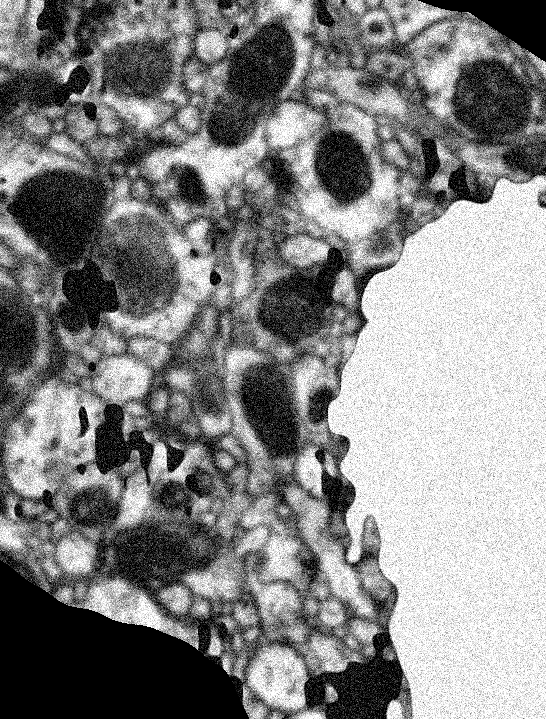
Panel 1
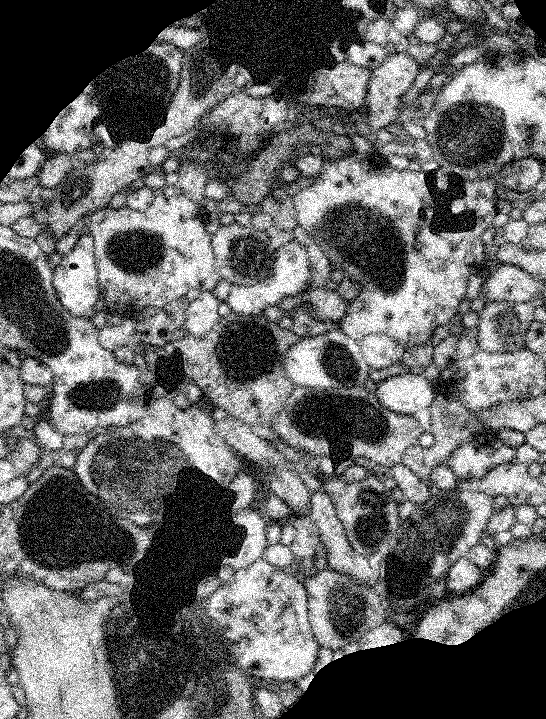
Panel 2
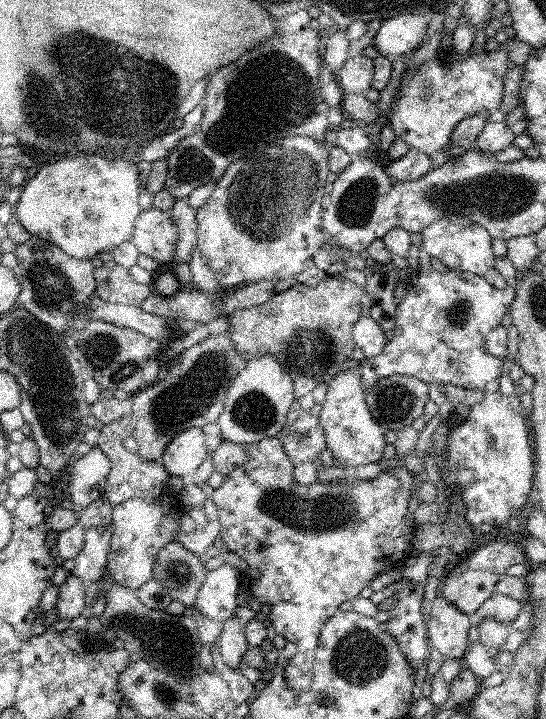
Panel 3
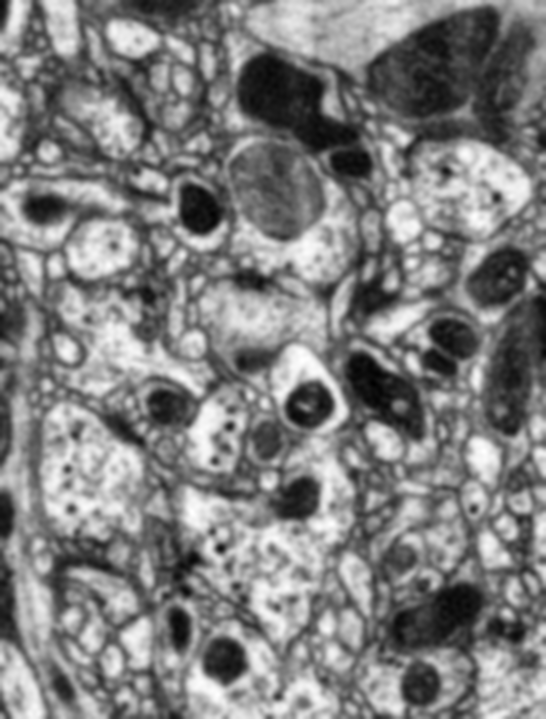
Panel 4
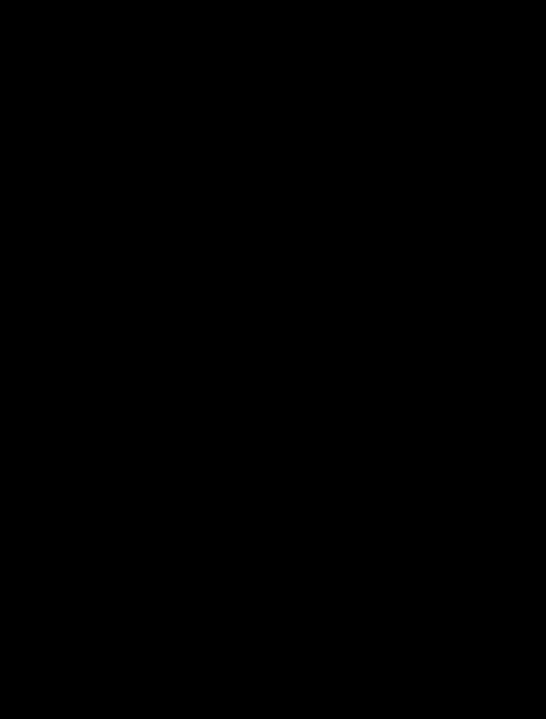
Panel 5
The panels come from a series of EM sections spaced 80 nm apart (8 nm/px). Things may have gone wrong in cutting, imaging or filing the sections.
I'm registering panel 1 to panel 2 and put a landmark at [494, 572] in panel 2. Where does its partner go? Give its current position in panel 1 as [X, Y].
[188, 625]

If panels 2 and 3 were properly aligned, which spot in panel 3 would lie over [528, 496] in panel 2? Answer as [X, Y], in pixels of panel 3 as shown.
[33, 496]

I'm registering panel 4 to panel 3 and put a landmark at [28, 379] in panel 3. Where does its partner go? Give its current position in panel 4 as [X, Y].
[533, 360]

